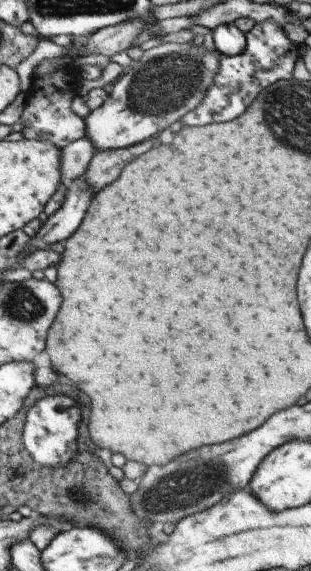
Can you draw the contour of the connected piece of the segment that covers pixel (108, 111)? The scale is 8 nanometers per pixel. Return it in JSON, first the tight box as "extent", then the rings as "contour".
{"extent":[85,40,222,151],"contour":[[[199,40],[189,42],[187,44],[167,43],[148,49],[144,52],[142,58],[138,62],[133,63],[133,68],[125,70],[123,77],[114,82],[113,89],[111,90],[111,96],[102,107],[98,107],[97,110],[91,111],[85,118],[87,123],[87,137],[94,143],[94,146],[98,151],[111,151],[118,149],[125,149],[144,141],[152,140],[156,136],[160,135],[165,130],[168,130],[176,121],[180,121],[183,116],[186,116],[191,110],[198,108],[198,105],[204,100],[207,90],[211,88],[213,80],[219,71],[222,54],[218,50],[214,50],[212,53],[204,52],[204,48],[200,45]]]}

